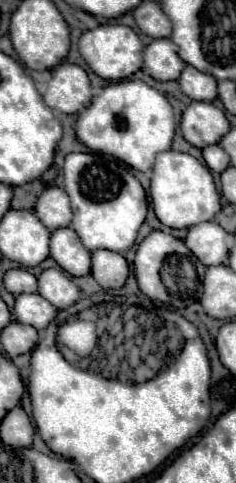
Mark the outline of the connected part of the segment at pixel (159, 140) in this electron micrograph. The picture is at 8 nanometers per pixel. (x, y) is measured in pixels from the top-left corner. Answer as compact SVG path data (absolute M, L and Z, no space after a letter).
M141 80L109 84L77 116L77 138L93 152L111 154L135 170L147 172L155 154L169 150L175 136L175 118L169 100Z

